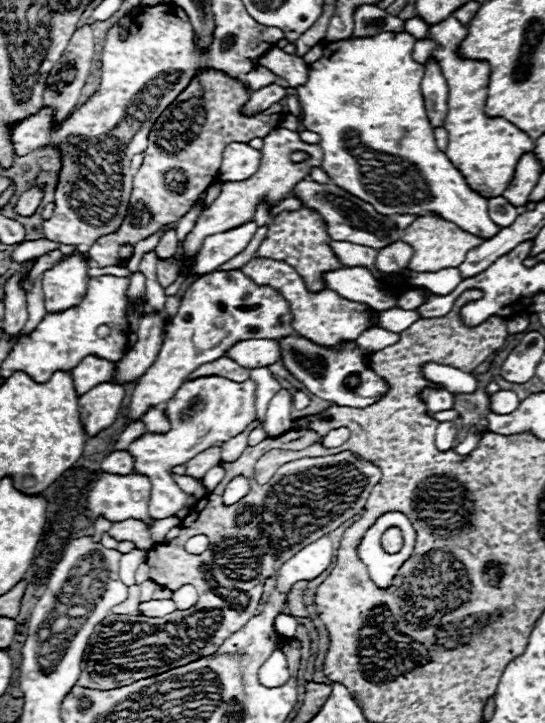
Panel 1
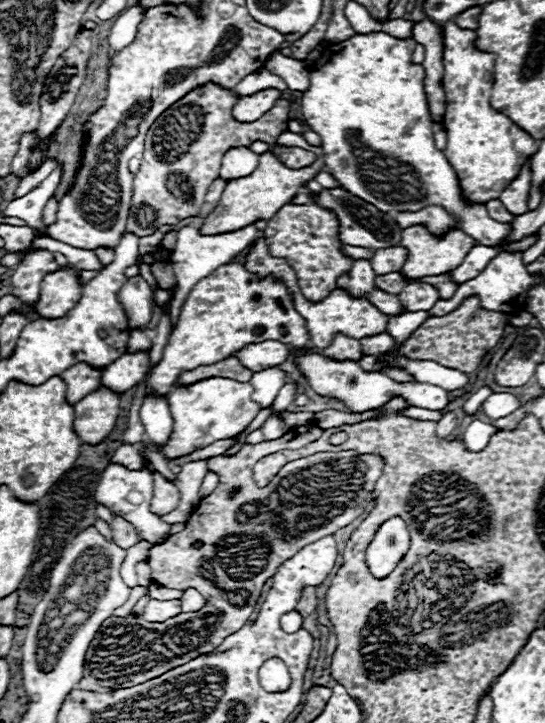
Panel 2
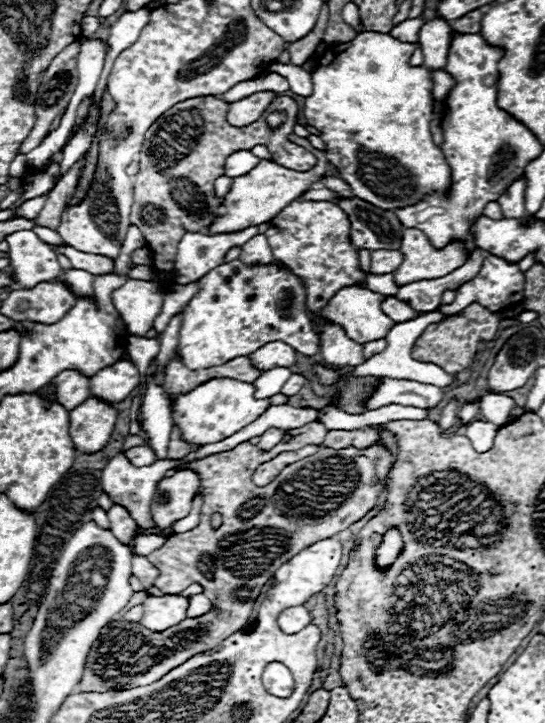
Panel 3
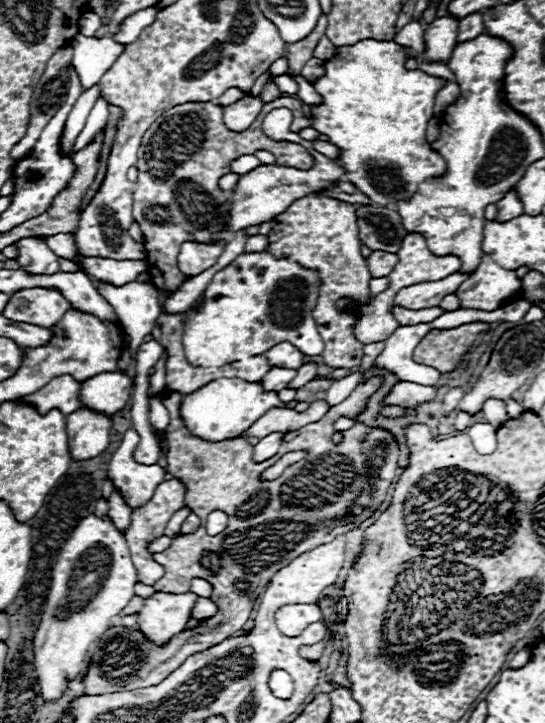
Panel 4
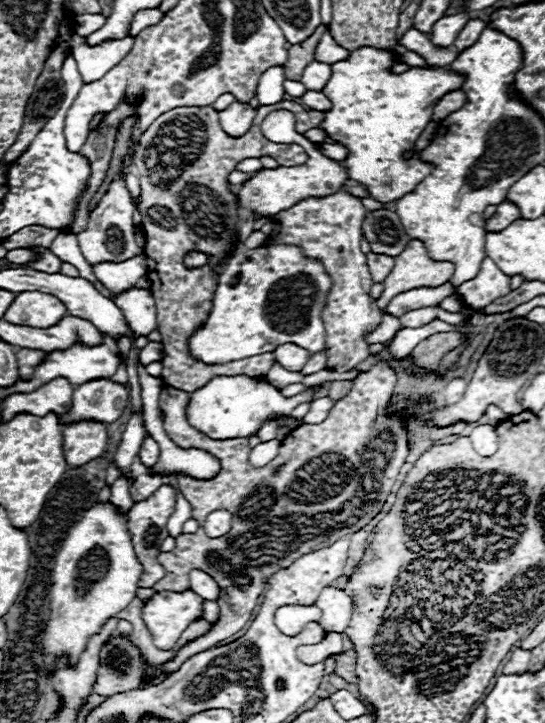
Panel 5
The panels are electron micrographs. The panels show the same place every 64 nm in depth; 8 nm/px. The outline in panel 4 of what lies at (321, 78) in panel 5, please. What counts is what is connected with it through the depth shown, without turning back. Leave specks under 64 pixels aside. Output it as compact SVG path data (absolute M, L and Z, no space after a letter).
M312 58L312 60L302 68L302 74L304 74L310 82L314 82L318 76L324 74L324 62L318 60L318 58Z

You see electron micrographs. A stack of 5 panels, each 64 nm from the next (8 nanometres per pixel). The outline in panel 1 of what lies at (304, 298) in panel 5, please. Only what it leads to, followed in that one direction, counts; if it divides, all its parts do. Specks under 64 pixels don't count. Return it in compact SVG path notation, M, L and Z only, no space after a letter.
M232 270L202 276L186 290L182 304L168 326L166 340L160 348L158 358L138 378L130 398L128 424L142 420L142 416L150 408L166 404L196 368L208 364L210 360L222 358L226 348L230 348L238 340L280 338L294 334L290 322L292 314L286 306L286 300L282 300L282 296L272 288L258 288L252 280L242 276L242 272Z

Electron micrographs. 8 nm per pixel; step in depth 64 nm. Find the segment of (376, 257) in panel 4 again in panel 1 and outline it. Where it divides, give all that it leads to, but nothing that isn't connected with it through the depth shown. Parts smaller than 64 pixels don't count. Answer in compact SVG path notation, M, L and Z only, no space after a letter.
M398 240L394 244L388 244L386 248L382 248L378 252L378 260L376 266L382 272L404 272L408 268L408 262L412 258L414 250L410 244Z

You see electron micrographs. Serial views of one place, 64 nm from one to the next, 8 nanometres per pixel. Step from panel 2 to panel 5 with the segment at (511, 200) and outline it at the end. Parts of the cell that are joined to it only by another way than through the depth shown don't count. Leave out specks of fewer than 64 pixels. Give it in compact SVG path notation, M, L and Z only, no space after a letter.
M504 200L498 204L498 210L496 214L486 220L486 230L500 230L500 228L506 228L510 222L514 222L516 218L520 218L520 208L510 202L510 200Z

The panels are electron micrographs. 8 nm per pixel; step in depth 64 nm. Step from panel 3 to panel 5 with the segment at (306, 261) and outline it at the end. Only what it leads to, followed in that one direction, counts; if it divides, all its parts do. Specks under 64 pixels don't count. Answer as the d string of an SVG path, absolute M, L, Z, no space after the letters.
M338 192L326 198L306 198L272 218L274 230L270 240L274 244L298 246L306 258L322 262L332 278L332 288L322 310L322 322L326 328L328 368L336 372L348 372L370 356L364 334L376 328L382 318L374 298L370 298L372 276L368 272L366 254L360 250L362 220L364 206L348 192Z

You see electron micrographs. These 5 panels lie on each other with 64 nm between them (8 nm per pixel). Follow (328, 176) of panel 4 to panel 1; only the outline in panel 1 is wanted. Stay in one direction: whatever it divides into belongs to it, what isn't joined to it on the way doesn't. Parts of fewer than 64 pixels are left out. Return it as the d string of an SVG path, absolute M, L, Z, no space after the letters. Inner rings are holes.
M286 128L272 130L268 136L264 136L262 162L260 162L258 172L254 176L250 176L248 180L242 180L242 182L220 182L218 198L198 216L194 228L184 238L184 244L182 244L184 254L188 258L192 258L192 256L198 254L198 250L202 246L202 240L206 236L236 228L238 224L244 224L246 220L252 220L256 204L258 204L260 198L266 196L272 204L282 200L286 194L290 194L290 188L310 172L312 166L320 166L320 164L322 164L322 148L318 148L318 144L304 144L300 140L298 132L292 132L292 130L286 130ZM292 152L306 152L306 154L310 154L310 158L304 160L304 162L292 162L290 160Z

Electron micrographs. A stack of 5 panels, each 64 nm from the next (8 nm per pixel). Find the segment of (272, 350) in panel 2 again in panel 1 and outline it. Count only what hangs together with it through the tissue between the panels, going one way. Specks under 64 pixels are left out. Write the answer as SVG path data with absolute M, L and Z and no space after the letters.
M240 340L234 344L234 348L228 348L226 354L230 360L236 360L244 368L258 368L268 366L280 360L280 348L274 344L274 340Z

